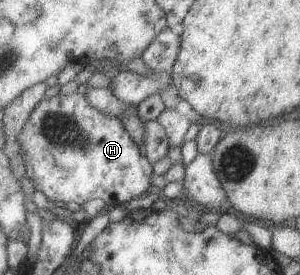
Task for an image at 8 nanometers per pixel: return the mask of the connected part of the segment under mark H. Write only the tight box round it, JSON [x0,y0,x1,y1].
[22,91,154,209]

